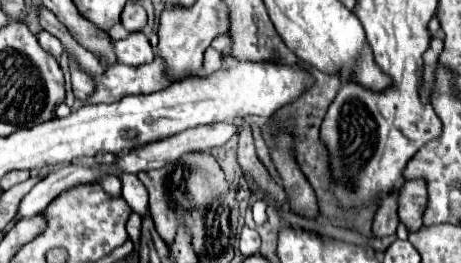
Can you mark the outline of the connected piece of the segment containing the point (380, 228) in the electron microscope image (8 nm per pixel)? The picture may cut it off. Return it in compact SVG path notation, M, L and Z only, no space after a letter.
M395 190L381 200L381 206L373 220L373 236L383 238L395 234L397 224L399 224L399 216L397 216L397 190Z

